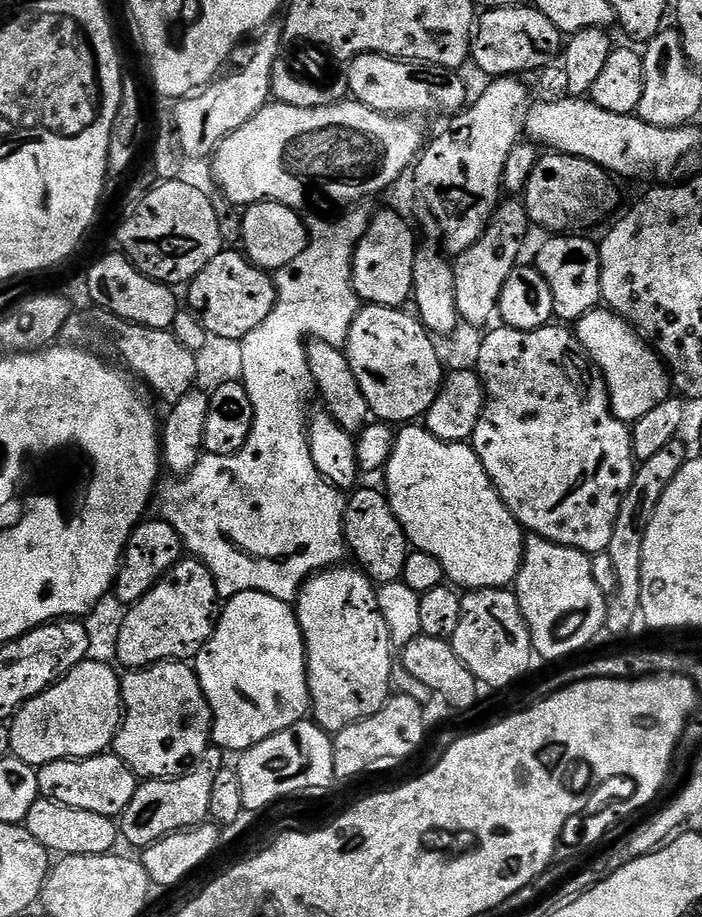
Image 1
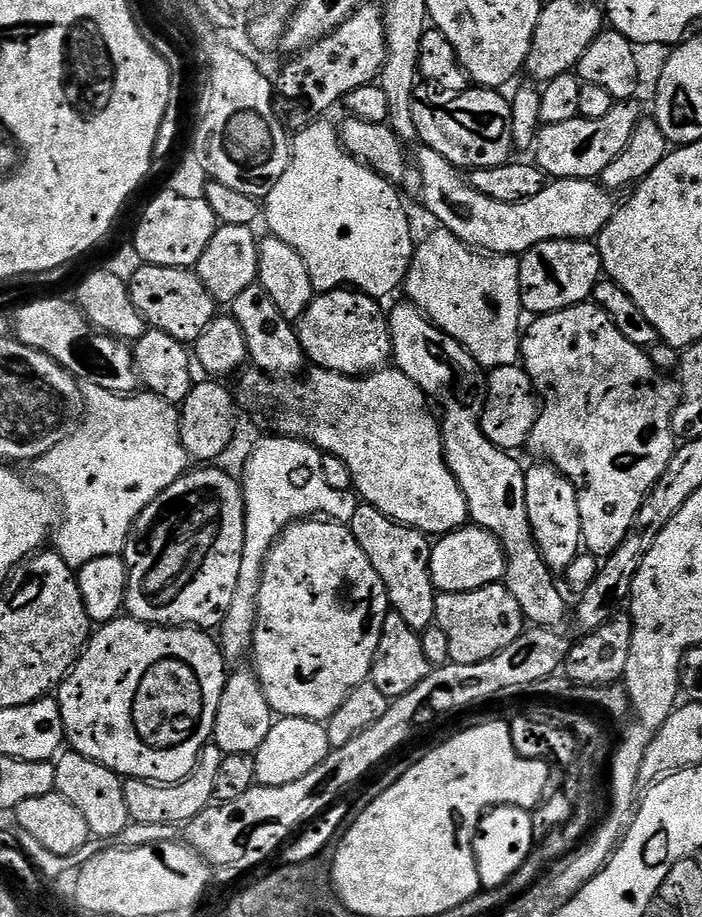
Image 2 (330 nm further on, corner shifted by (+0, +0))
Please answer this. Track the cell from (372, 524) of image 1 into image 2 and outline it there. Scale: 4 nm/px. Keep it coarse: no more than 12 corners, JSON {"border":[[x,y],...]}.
{"border":[[360,502],[350,523],[391,611],[436,619],[429,537]]}

